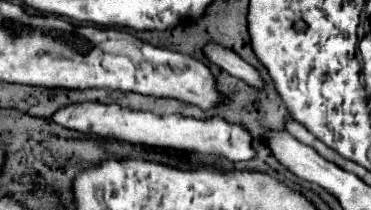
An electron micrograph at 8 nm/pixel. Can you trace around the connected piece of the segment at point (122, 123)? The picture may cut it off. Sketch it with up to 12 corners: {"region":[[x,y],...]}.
{"region":[[72,103],[54,123],[132,143],[248,161],[244,125]]}

